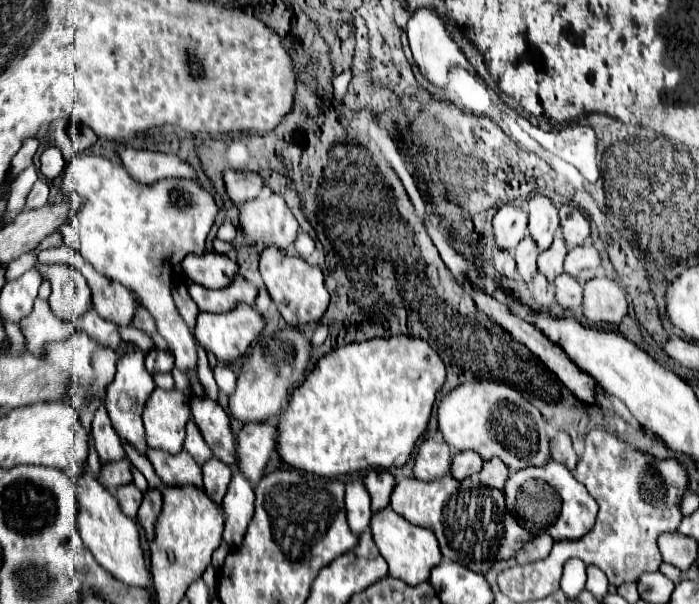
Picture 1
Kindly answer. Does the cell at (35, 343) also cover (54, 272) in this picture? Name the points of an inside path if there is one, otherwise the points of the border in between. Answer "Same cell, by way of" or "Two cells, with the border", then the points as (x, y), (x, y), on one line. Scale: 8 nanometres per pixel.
Two cells, with the border (48, 300), (49, 305), (52, 308), (52, 311), (55, 311), (55, 314), (57, 316), (67, 319), (68, 321), (71, 321), (71, 324), (76, 323)

